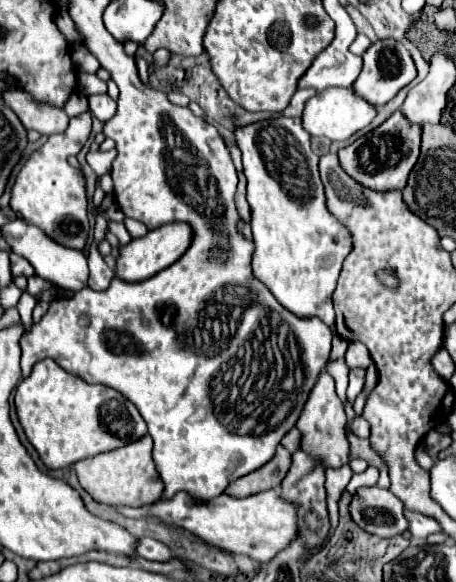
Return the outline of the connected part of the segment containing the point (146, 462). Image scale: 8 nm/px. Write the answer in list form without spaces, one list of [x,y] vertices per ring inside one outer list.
[[[145,434],[143,438],[123,448],[97,454],[87,460],[79,460],[75,464],[75,470],[77,470],[81,486],[97,502],[111,504],[111,506],[121,506],[121,504],[123,506],[145,506],[145,504],[157,502],[163,496],[163,480],[159,478],[159,472],[151,458],[151,448],[153,448],[153,440],[149,434]]]

